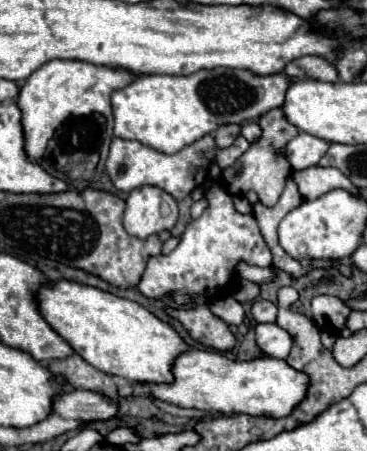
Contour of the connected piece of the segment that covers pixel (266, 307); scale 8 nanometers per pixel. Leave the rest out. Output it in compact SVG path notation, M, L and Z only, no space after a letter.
M259 300L259 302L253 304L251 314L253 314L253 318L255 318L259 324L269 324L269 322L275 322L275 320L277 320L277 306L275 306L273 302Z

